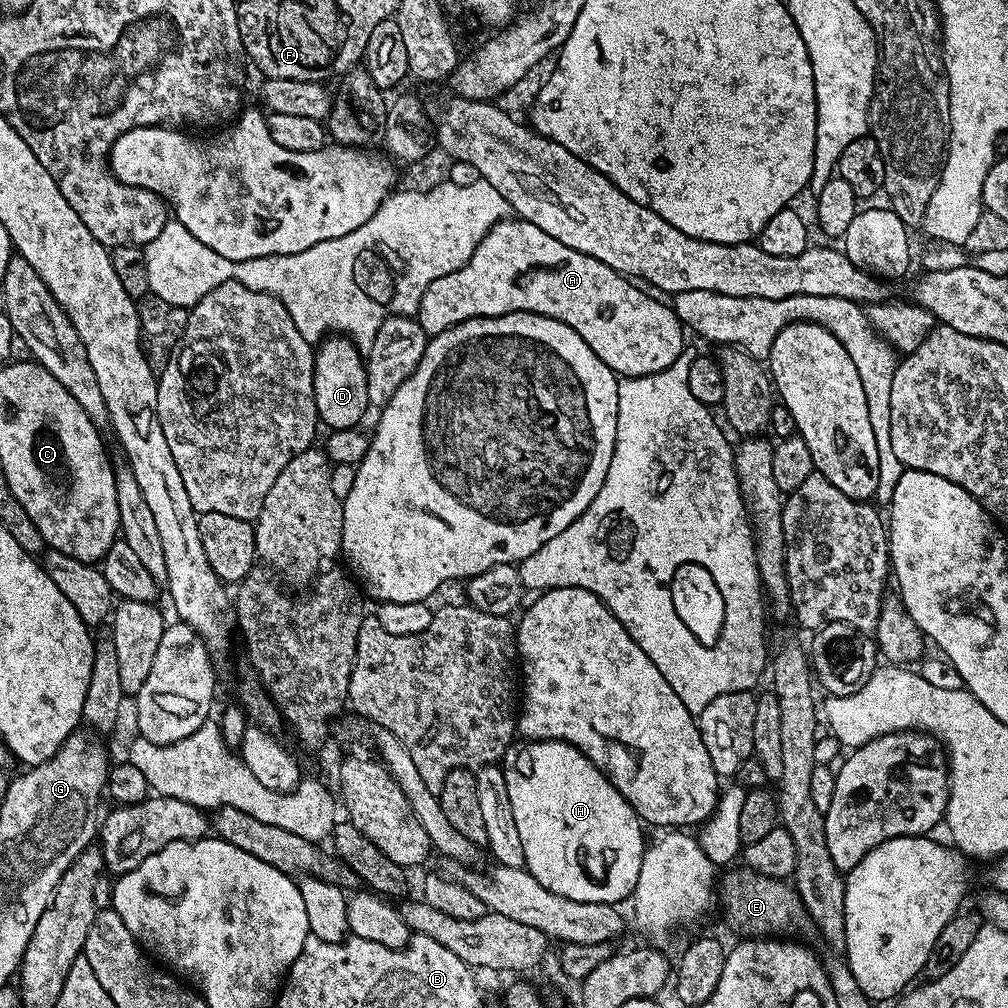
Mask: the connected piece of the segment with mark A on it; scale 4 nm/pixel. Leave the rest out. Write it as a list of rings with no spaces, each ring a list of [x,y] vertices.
[[[509,218],[499,220],[486,238],[478,242],[478,250],[474,250],[466,266],[430,282],[426,294],[422,294],[418,319],[422,330],[429,337],[434,337],[442,330],[472,320],[475,316],[505,316],[507,312],[542,314],[558,322],[566,322],[566,326],[582,334],[582,342],[586,342],[586,346],[590,346],[590,350],[594,350],[594,354],[598,354],[598,358],[602,358],[617,377],[653,376],[666,370],[666,366],[673,364],[685,351],[686,328],[665,301],[663,304],[647,296],[643,290],[639,283],[606,266],[606,262],[598,262],[598,258],[590,258],[590,254],[562,246],[558,238],[550,238],[546,230],[538,230],[534,222]]]

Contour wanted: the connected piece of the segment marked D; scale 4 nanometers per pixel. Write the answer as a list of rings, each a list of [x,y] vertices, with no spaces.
[[[332,334],[320,341],[315,349],[314,402],[319,423],[328,430],[356,428],[367,412],[370,412],[366,394],[365,357],[349,337]]]

